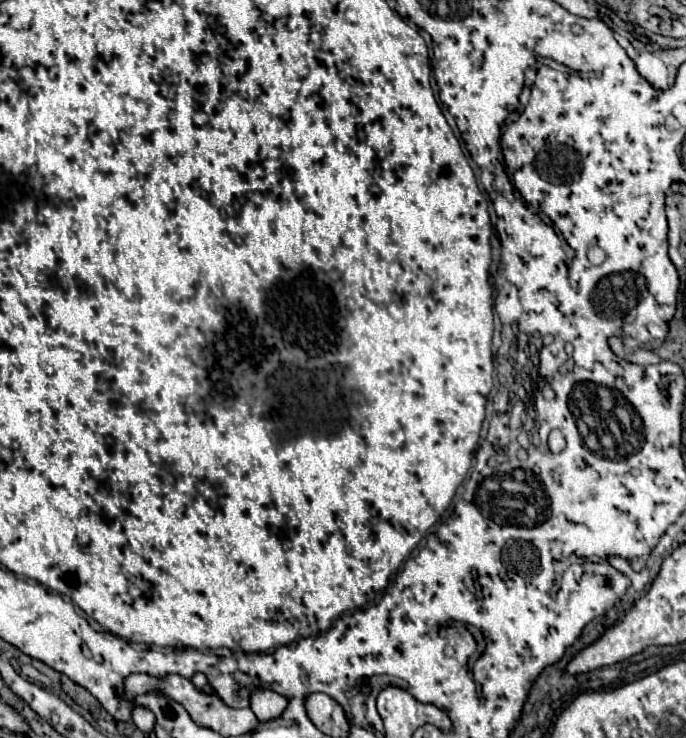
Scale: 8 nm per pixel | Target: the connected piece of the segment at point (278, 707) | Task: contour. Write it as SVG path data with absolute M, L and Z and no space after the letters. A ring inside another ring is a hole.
M254 689L250 707L258 721L270 721L281 715L287 706L287 699L270 689Z

